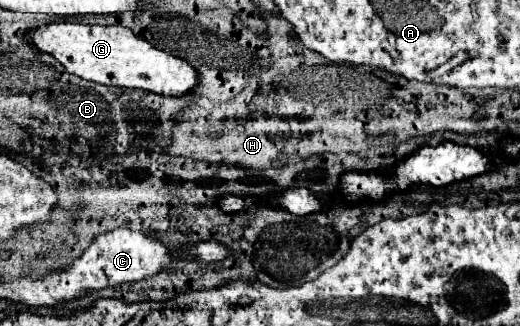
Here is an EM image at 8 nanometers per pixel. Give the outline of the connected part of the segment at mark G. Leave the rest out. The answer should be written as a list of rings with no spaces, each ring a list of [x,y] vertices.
[[[52,23],[32,29],[30,43],[54,55],[70,73],[102,85],[144,89],[158,95],[182,97],[188,95],[200,81],[198,71],[180,57],[174,57],[152,43],[136,37],[122,25],[84,25],[84,23]]]

